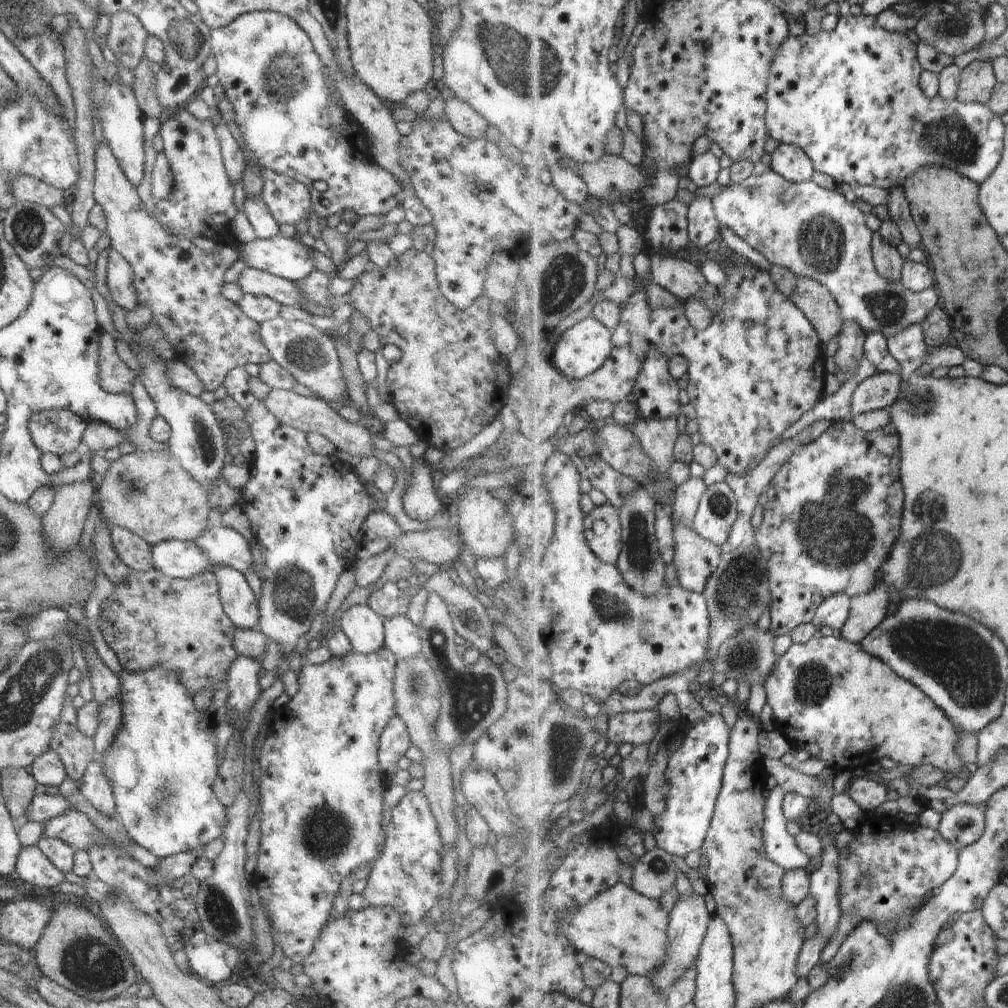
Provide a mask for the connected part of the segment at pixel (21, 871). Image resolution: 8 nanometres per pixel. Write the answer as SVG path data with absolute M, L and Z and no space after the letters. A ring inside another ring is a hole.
M36 846L21 847L17 856L16 872L24 882L32 884L39 892L46 894L62 882L68 882L65 874Z

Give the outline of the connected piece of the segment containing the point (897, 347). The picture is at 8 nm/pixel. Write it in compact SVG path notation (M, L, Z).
M914 324L904 332L900 332L898 336L888 338L888 346L892 356L901 362L902 380L909 381L912 374L923 364L928 350L923 326Z

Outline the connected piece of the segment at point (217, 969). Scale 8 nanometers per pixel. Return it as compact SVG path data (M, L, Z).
M204 930L191 935L185 943L184 951L191 973L213 987L225 984L236 965L244 960L236 948L206 934Z

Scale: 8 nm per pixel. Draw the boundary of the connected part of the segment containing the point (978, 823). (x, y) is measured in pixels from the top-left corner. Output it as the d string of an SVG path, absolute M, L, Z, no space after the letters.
M958 804L943 814L940 832L960 850L980 840L987 829L988 804Z

